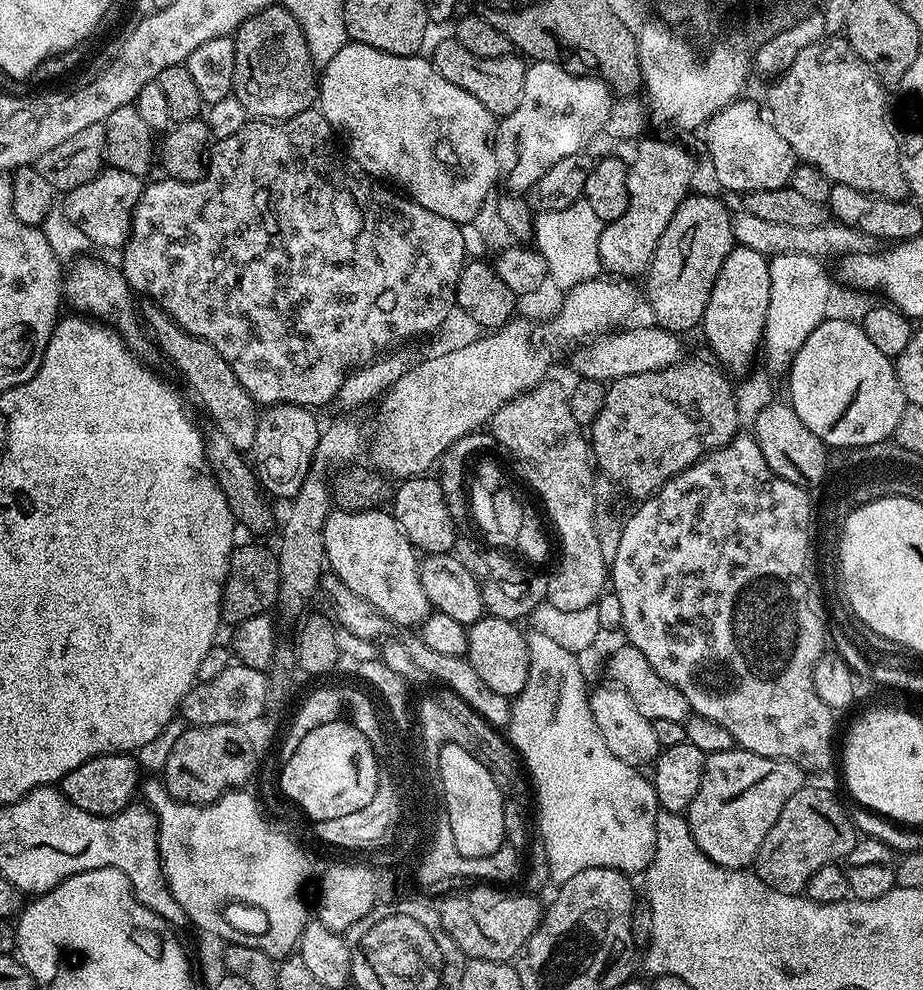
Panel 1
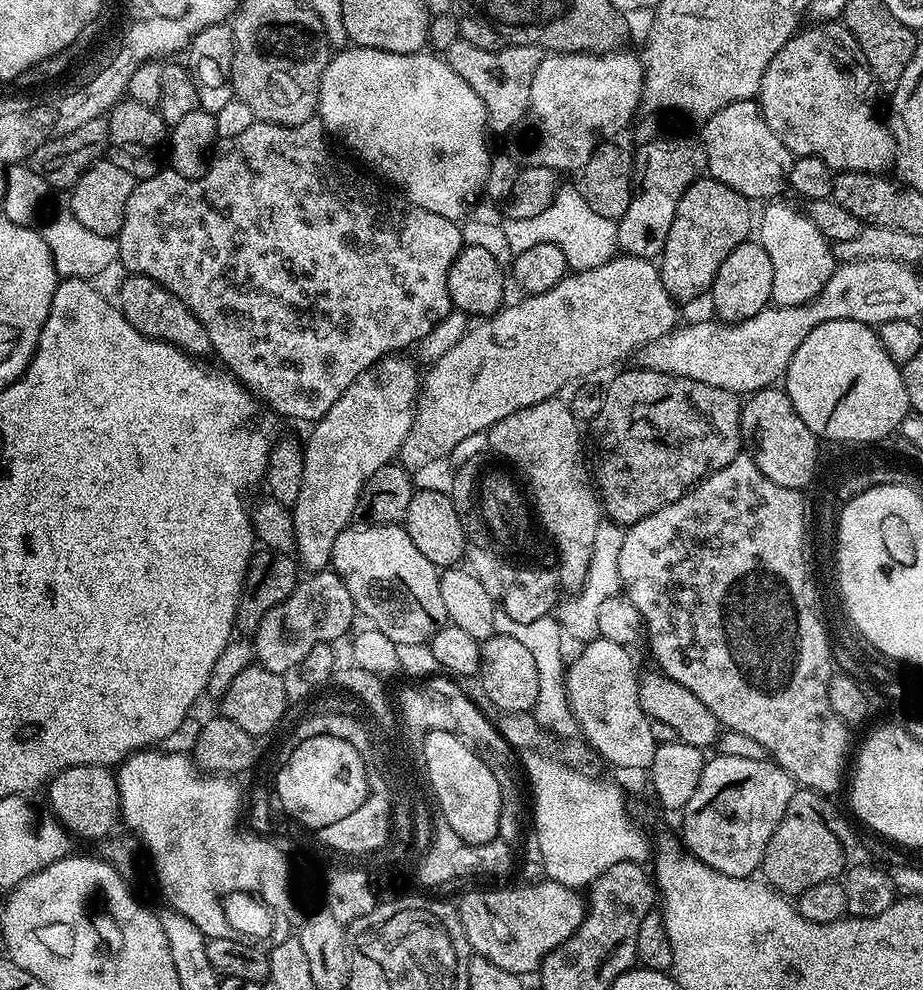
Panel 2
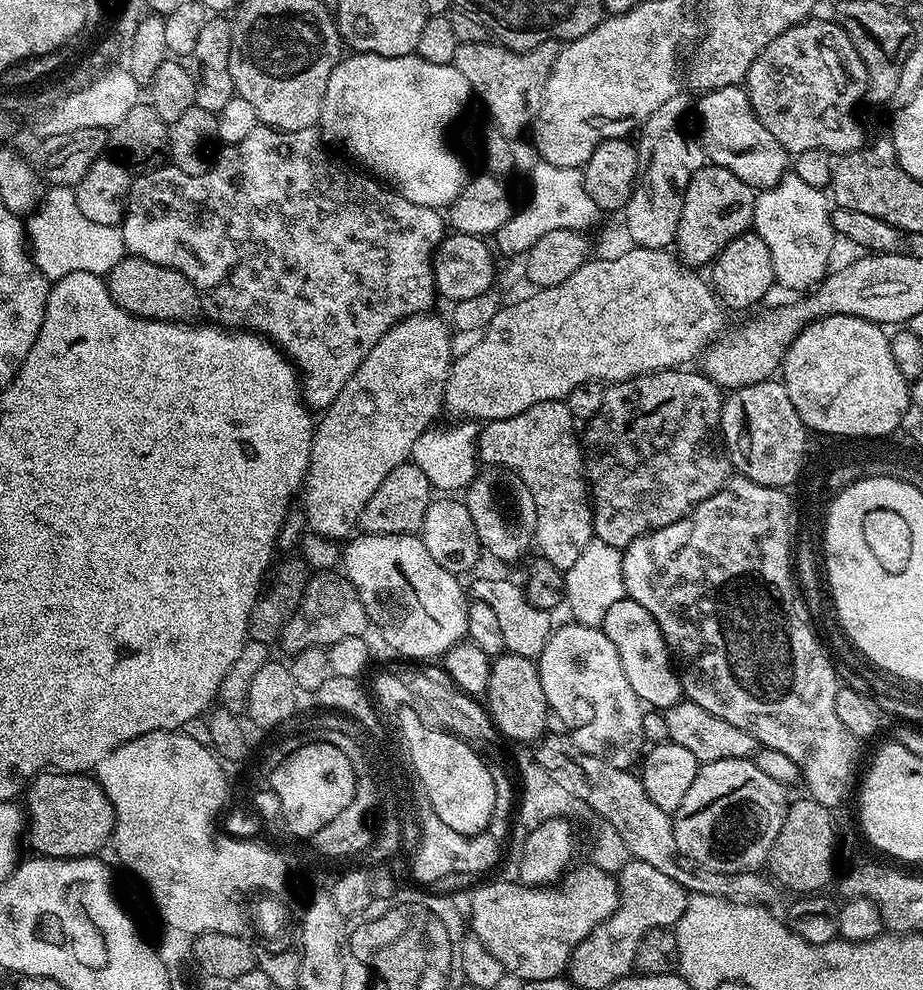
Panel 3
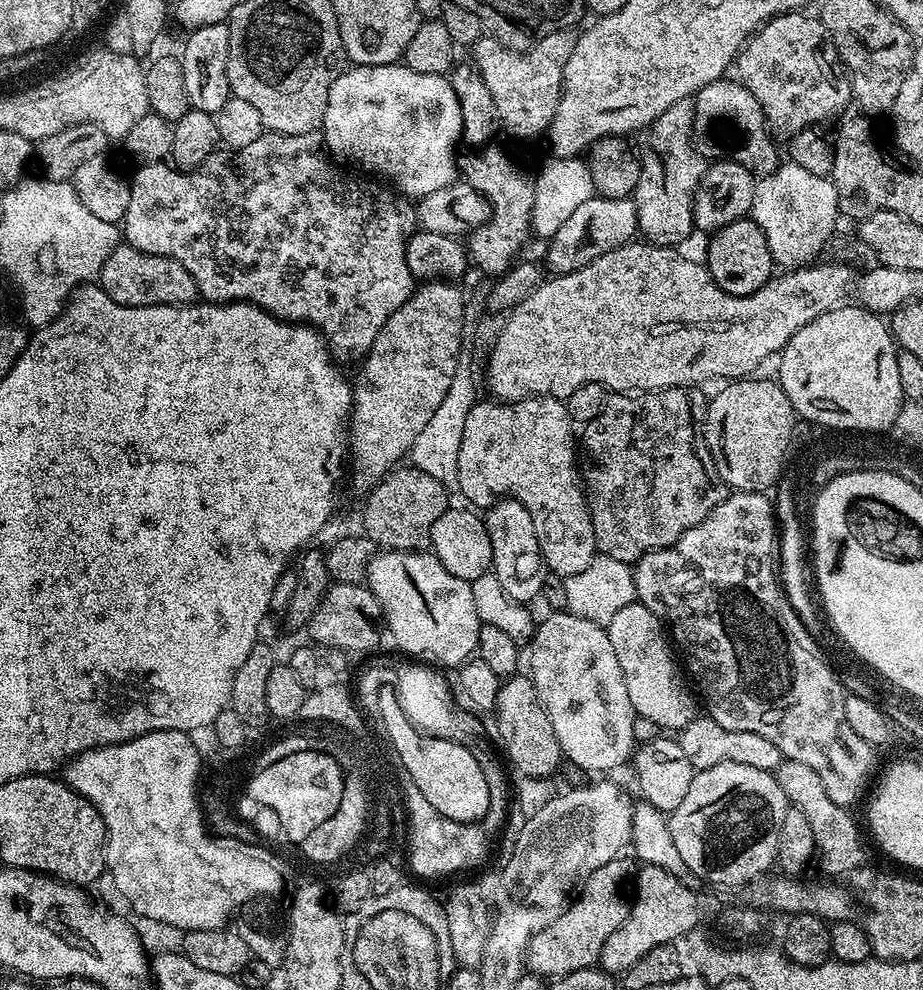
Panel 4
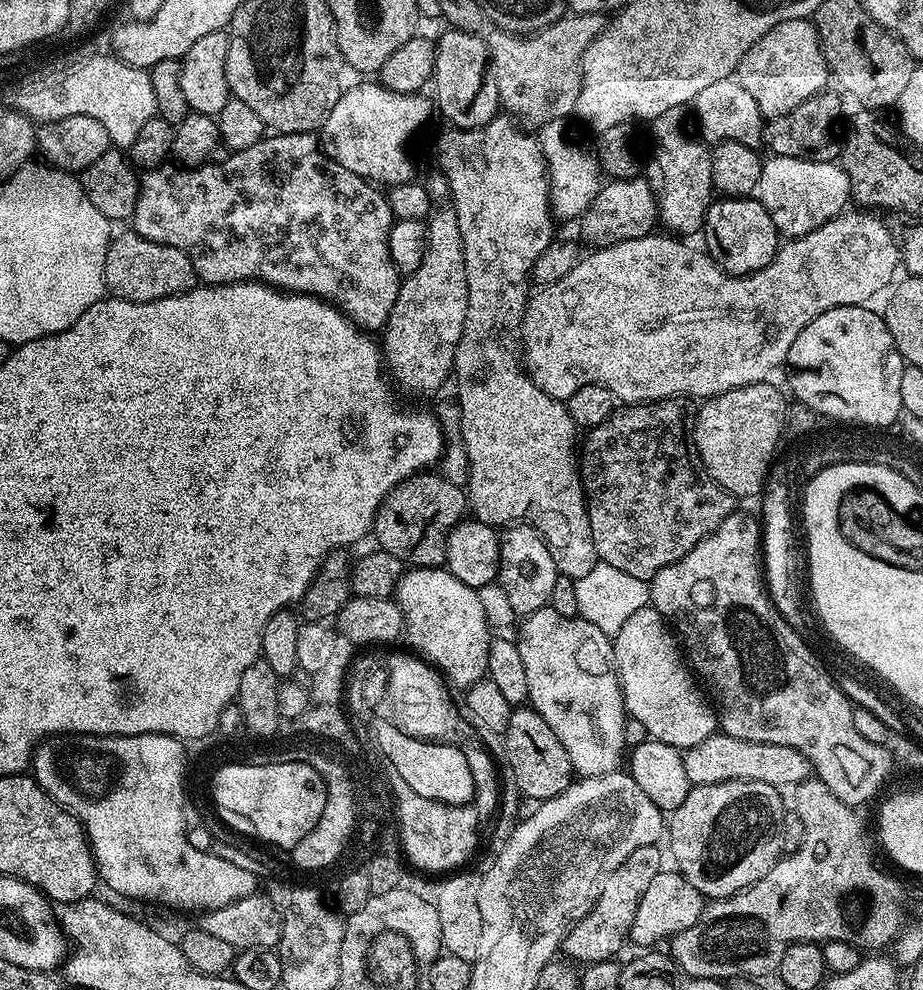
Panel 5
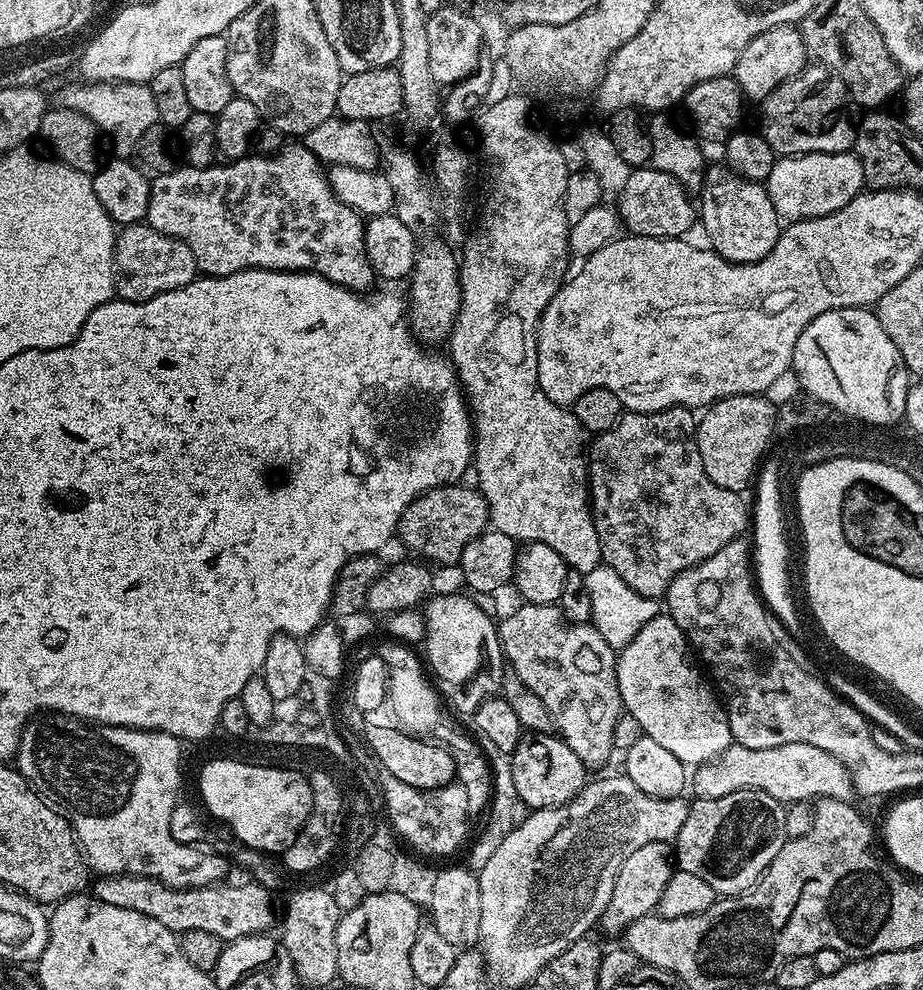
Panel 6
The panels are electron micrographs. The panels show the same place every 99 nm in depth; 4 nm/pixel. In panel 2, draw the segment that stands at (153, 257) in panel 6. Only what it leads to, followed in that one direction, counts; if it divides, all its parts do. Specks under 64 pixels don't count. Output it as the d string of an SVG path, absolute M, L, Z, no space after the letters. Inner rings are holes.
M125 275L120 284L120 300L118 307L121 314L138 330L138 334L148 336L151 340L161 340L173 344L193 358L205 358L213 355L210 334L206 334L206 326L180 301L166 286L160 285L154 278Z

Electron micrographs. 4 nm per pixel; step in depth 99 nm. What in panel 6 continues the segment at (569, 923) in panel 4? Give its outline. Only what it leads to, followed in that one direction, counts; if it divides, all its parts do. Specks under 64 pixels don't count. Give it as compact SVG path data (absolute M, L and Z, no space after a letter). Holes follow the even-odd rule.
M649 842L634 850L630 858L618 870L618 878L614 878L614 890L610 894L610 902L600 916L599 927L604 927L608 936L619 937L638 918L651 916L659 907L662 890L666 890L666 882L670 882L674 871L674 848L671 843Z

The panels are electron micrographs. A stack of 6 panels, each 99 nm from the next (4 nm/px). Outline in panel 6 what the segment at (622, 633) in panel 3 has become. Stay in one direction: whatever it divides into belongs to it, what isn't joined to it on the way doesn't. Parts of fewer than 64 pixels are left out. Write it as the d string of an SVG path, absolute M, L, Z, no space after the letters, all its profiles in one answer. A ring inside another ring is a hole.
M661 614L650 618L650 622L646 622L646 626L638 630L638 634L634 634L628 645L619 649L616 657L616 677L623 711L638 718L644 734L654 738L654 742L660 743L666 750L670 750L670 754L674 754L674 758L678 758L684 765L699 766L721 756L734 741L728 713L721 697L714 691L705 673L703 671L700 673L692 665L691 659L693 660L693 657L690 655L688 637L676 625L672 616Z

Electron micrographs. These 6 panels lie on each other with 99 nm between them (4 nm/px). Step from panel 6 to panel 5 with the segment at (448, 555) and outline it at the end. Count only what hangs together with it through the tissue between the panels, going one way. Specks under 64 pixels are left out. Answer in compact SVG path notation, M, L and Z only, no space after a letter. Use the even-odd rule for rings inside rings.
M425 470L401 482L376 513L374 537L380 543L377 545L408 566L441 567L445 563L448 536L465 519L470 508L465 489L455 479L444 474L435 476L434 473Z

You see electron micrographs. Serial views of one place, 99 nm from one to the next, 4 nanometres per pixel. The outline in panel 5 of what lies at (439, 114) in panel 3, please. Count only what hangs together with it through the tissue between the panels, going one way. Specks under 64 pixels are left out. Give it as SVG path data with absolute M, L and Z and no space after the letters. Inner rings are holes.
M379 82L356 84L353 88L345 87L340 93L338 102L334 102L334 106L319 129L319 147L325 156L346 166L346 170L364 177L369 182L381 180L382 183L388 184L387 186L407 184L413 179L412 160L408 157L408 143L411 142L416 128L422 127L428 120L428 104L422 96L415 92L391 92Z

